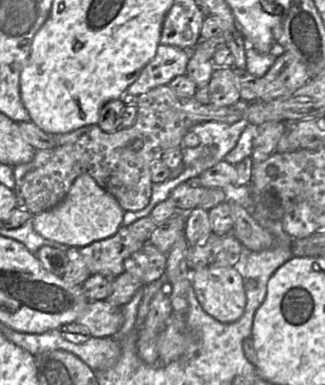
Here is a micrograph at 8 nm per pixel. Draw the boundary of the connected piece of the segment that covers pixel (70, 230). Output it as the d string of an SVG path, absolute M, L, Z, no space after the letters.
M89 174L79 175L72 183L66 197L57 206L35 214L34 230L42 237L70 247L86 246L113 236L122 225L125 211L117 199L101 188Z

